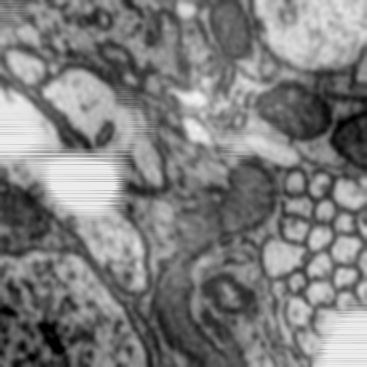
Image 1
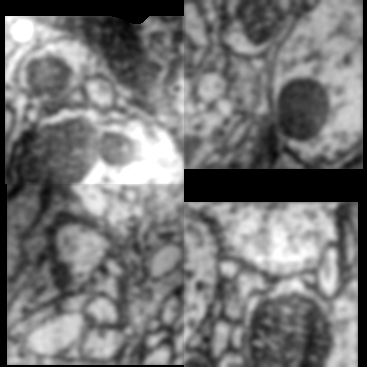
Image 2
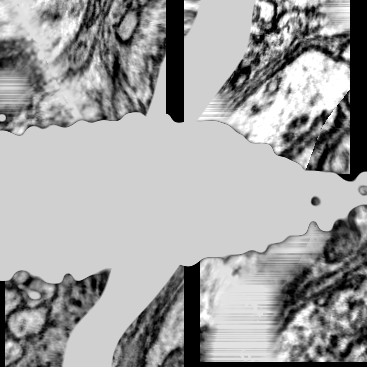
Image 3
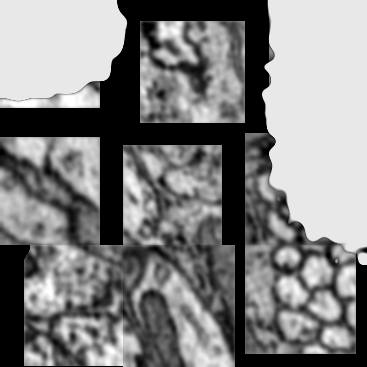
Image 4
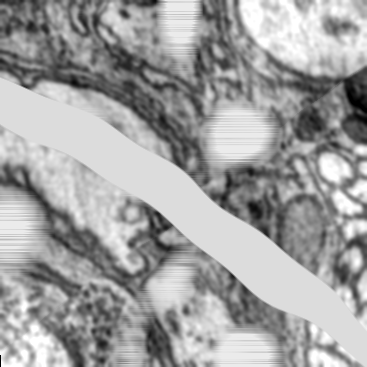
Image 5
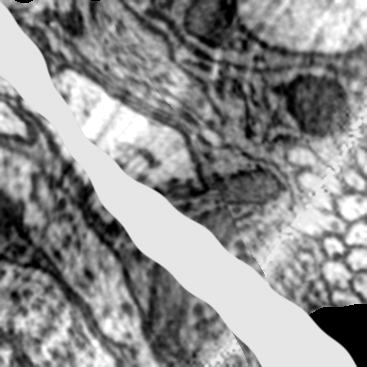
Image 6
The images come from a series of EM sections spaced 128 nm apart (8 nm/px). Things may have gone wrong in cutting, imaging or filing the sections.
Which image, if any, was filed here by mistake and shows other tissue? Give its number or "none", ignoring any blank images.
2

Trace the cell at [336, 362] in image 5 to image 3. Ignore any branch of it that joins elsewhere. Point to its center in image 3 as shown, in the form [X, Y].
[24, 323]

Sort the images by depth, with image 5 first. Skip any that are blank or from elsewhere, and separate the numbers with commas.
5, 4, 3, 6, 1

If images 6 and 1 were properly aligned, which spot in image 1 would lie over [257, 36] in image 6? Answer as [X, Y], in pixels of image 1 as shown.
[266, 48]

